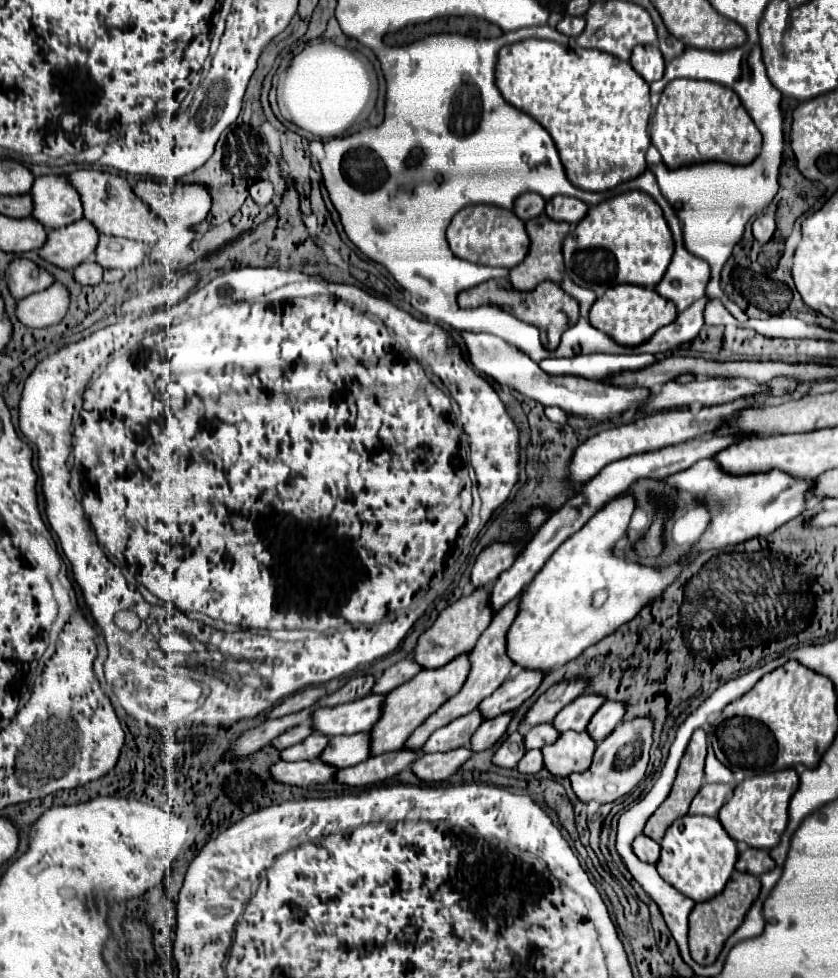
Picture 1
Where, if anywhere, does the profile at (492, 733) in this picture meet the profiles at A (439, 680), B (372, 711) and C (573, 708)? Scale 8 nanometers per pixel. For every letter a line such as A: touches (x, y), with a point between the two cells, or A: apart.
A: apart
B: apart
C: apart

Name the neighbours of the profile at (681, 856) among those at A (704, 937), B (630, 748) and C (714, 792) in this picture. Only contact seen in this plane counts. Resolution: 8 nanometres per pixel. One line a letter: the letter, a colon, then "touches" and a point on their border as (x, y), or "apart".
A: touches (719, 892)
B: apart
C: touches (703, 815)

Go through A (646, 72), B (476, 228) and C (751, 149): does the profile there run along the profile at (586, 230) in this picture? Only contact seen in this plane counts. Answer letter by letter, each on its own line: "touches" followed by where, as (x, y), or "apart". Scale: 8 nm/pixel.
A: apart
B: apart
C: apart

